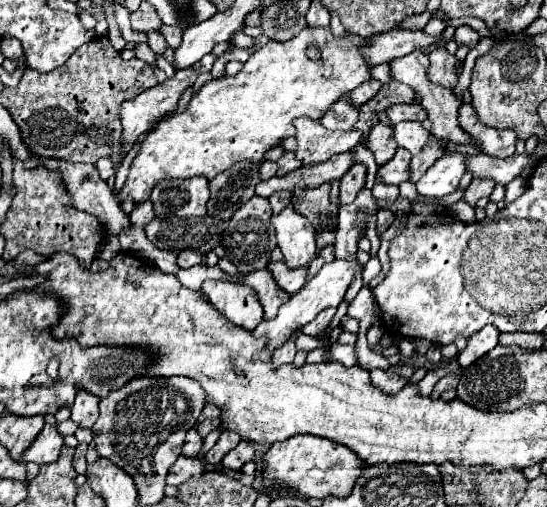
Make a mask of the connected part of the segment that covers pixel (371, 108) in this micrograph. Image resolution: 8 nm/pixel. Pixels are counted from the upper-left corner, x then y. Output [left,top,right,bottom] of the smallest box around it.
[356,79,415,131]

